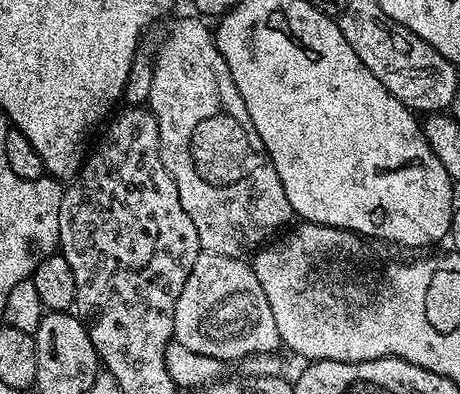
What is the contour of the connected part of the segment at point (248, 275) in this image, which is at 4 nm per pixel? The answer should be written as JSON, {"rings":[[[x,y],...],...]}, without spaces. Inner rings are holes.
{"rings":[[[207,252],[200,253],[198,260],[194,260],[194,268],[190,268],[186,276],[182,296],[178,296],[178,304],[174,308],[172,333],[174,341],[182,344],[182,348],[190,348],[190,352],[202,352],[202,356],[220,358],[226,364],[232,364],[235,358],[243,360],[258,354],[276,354],[282,346],[278,324],[274,324],[274,312],[270,312],[270,300],[266,300],[266,292],[262,284],[258,284],[258,276],[251,265],[244,258]]]}

